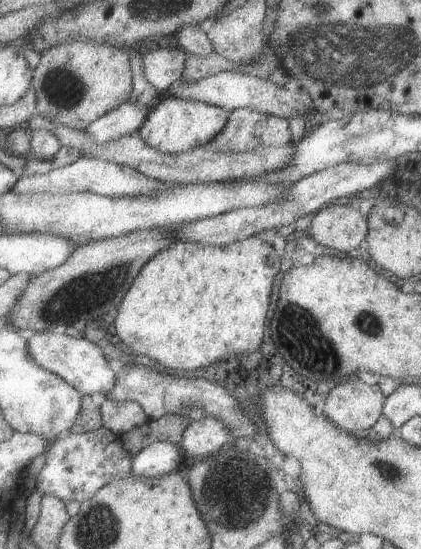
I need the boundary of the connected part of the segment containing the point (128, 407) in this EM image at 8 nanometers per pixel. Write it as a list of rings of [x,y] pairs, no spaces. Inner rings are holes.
[[[104,397],[100,404],[105,426],[118,434],[123,435],[150,421],[146,410],[137,401]]]

